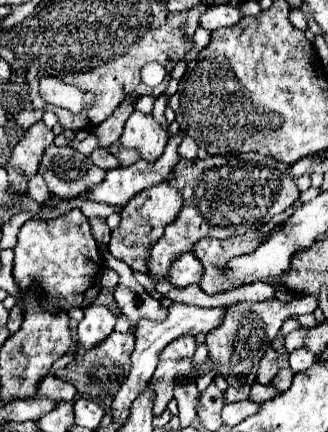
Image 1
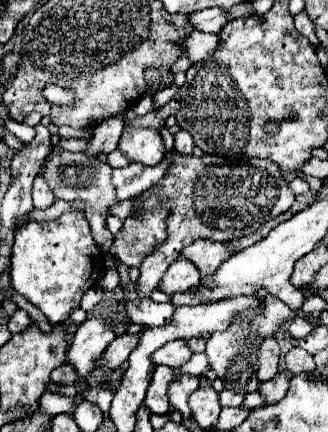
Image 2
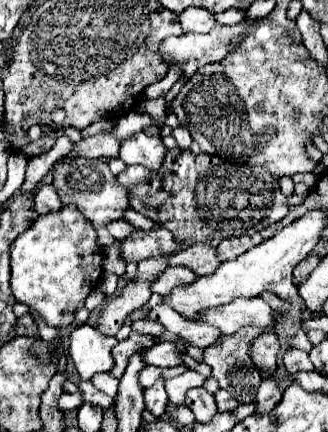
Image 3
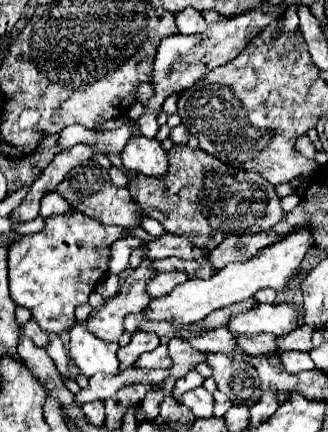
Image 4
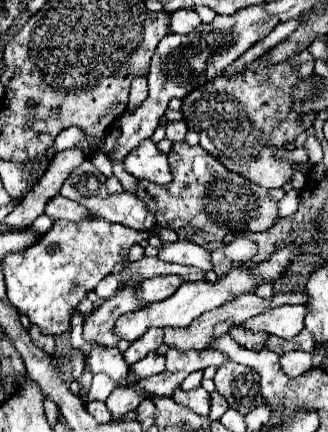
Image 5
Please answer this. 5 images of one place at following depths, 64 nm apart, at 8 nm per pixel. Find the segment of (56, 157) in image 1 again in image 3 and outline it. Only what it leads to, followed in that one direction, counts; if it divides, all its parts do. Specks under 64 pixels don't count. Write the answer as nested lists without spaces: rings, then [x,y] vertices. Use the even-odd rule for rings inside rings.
[[[74,160],[72,164],[62,164],[58,162],[54,166],[54,188],[60,196],[60,200],[64,200],[64,204],[74,204],[80,208],[80,212],[84,214],[86,220],[92,220],[92,224],[96,224],[96,230],[106,236],[106,240],[102,240],[100,244],[106,248],[108,246],[108,230],[106,224],[112,220],[124,220],[124,212],[130,208],[128,202],[128,192],[116,182],[116,178],[110,174],[108,164],[104,164],[102,160]]]

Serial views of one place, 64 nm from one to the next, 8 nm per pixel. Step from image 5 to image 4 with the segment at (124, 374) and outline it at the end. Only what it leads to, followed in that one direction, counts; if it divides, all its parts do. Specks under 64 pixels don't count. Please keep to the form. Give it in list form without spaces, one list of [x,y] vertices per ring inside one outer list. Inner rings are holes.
[[[80,322],[70,328],[70,358],[88,378],[96,372],[118,374],[118,348],[118,344],[96,340],[96,336],[84,332],[84,326]]]

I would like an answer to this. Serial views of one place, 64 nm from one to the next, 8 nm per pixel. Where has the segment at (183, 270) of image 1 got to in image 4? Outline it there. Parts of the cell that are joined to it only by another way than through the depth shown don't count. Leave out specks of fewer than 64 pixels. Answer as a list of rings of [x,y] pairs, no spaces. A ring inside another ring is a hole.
[[[164,272],[164,274],[156,274],[148,286],[146,292],[150,294],[150,298],[160,298],[166,296],[170,290],[174,290],[178,284],[186,282],[188,276],[184,276],[184,272]]]

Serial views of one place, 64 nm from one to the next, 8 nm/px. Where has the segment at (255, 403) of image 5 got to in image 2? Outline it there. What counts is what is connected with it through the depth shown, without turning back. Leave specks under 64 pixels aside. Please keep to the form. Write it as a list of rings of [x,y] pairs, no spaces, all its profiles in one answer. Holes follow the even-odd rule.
[[[274,296],[264,298],[264,312],[258,312],[254,320],[240,320],[240,324],[232,324],[232,328],[224,332],[214,332],[212,338],[206,342],[206,358],[216,372],[216,376],[228,390],[248,394],[258,388],[258,378],[256,378],[256,348],[260,346],[260,340],[264,336],[272,336],[280,324],[284,324],[288,318],[292,318],[296,310],[288,308],[282,300],[276,300]]]

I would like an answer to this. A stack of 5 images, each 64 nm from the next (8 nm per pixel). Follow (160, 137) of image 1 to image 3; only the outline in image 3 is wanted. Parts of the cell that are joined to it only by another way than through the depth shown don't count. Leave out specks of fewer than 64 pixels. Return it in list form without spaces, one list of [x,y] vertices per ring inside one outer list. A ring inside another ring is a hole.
[[[144,132],[134,134],[120,146],[120,160],[126,166],[140,164],[150,172],[158,172],[166,156],[166,148],[160,136],[146,136]]]

